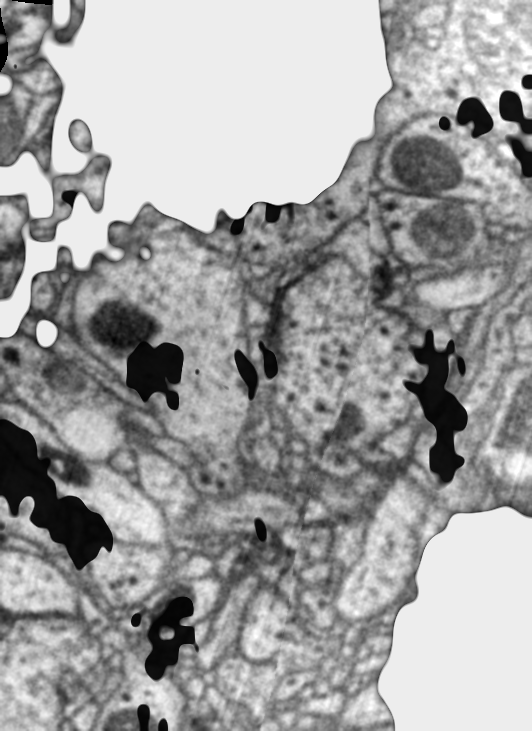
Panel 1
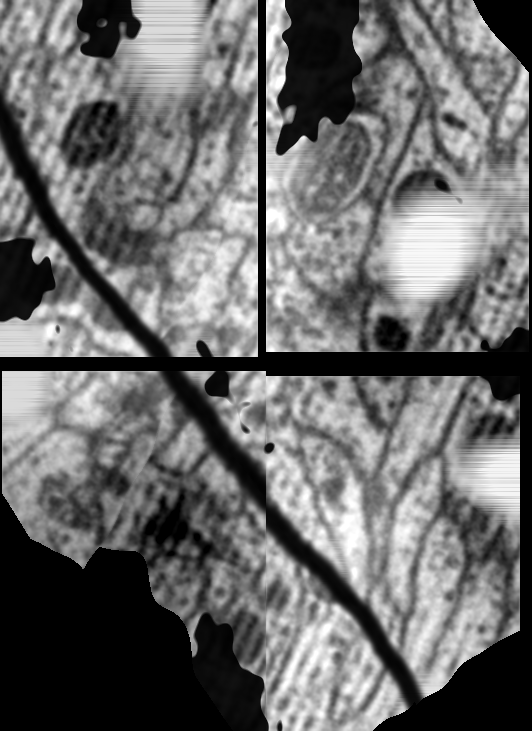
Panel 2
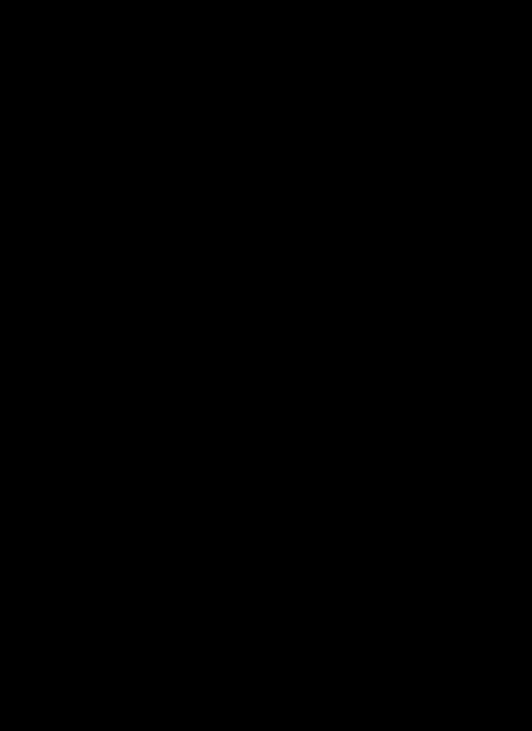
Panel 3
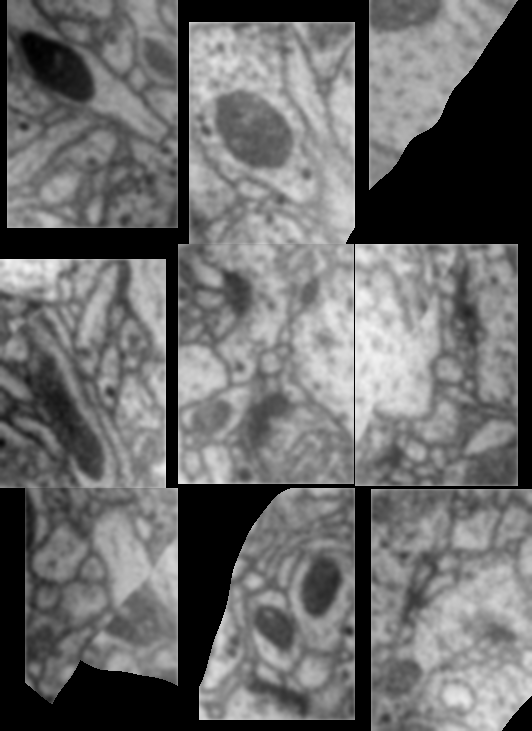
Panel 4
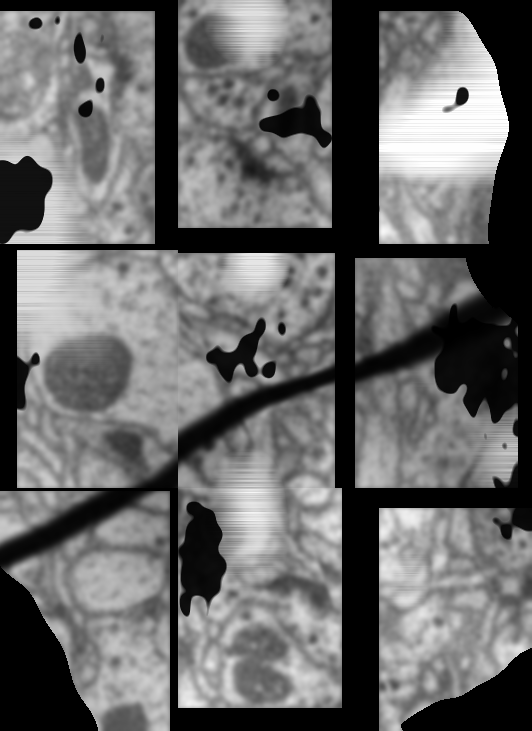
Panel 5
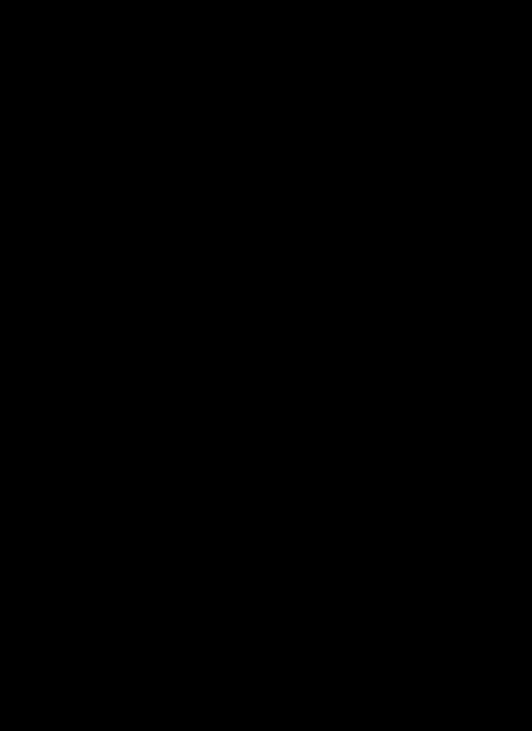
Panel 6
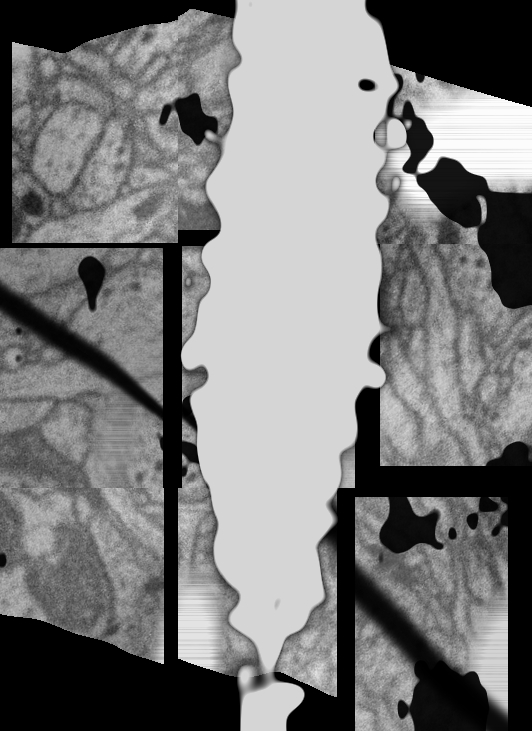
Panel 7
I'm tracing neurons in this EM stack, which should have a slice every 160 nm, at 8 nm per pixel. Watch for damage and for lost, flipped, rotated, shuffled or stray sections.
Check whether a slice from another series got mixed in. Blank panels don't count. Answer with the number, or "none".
2

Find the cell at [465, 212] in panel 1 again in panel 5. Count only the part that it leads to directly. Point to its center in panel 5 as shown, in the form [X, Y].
[232, 101]

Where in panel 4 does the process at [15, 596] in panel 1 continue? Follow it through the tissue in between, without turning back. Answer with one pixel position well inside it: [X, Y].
[185, 374]

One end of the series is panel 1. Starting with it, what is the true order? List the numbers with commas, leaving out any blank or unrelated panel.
1, 5, 7, 4

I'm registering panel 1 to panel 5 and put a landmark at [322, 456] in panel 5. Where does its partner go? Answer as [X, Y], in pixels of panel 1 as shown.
[306, 585]

